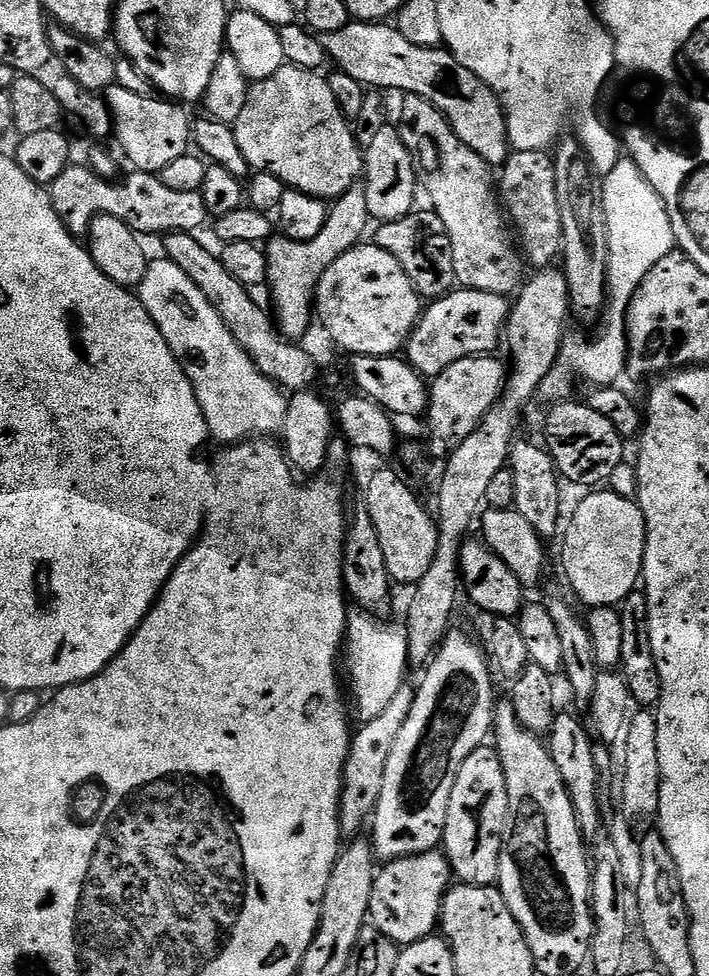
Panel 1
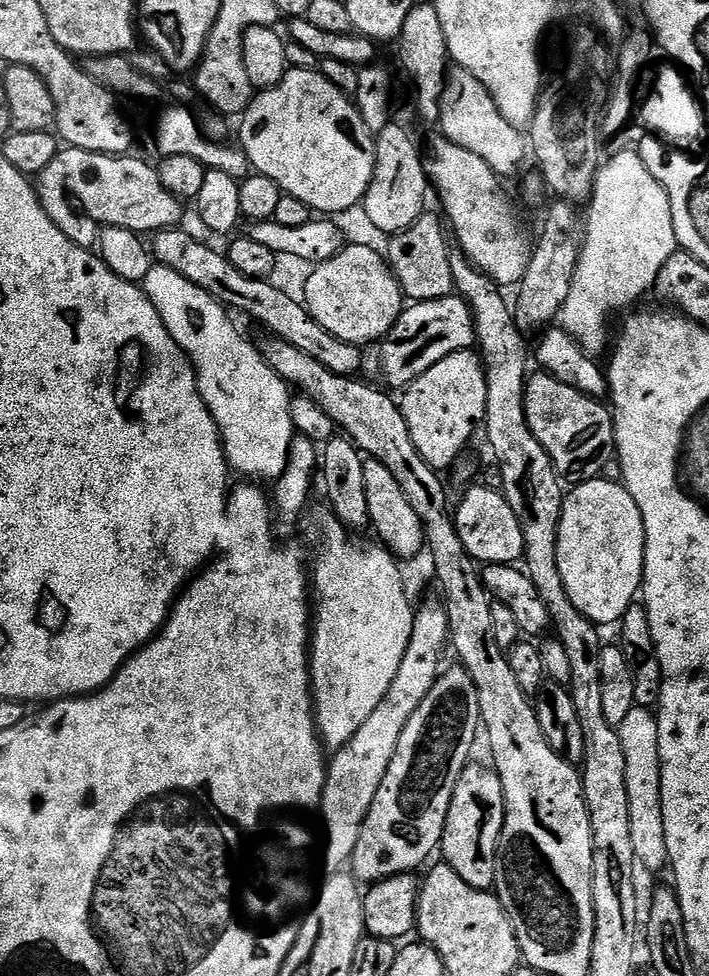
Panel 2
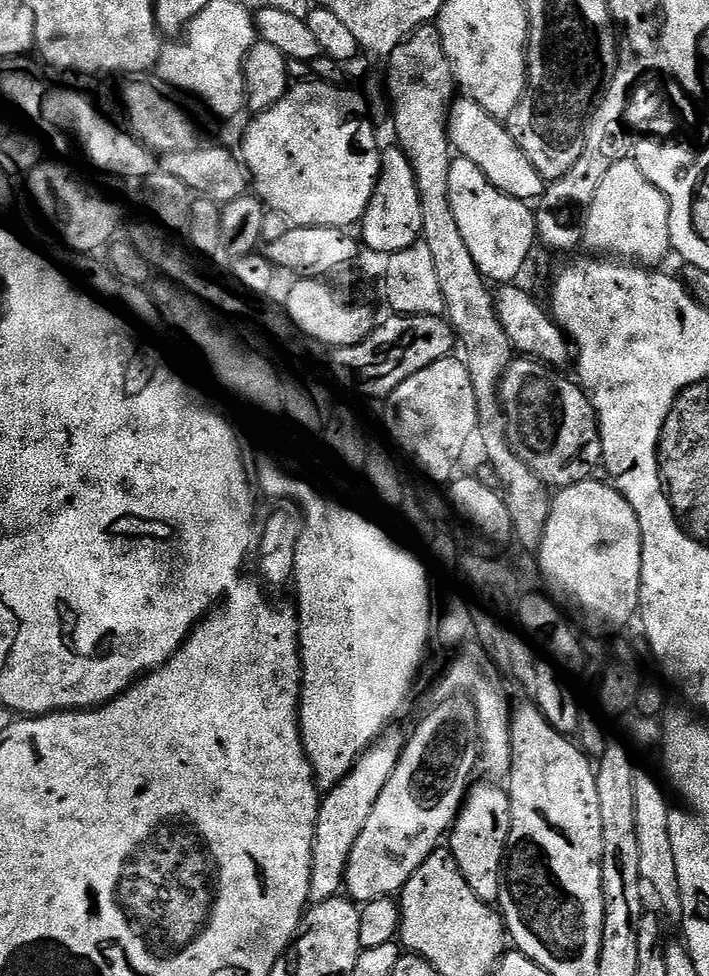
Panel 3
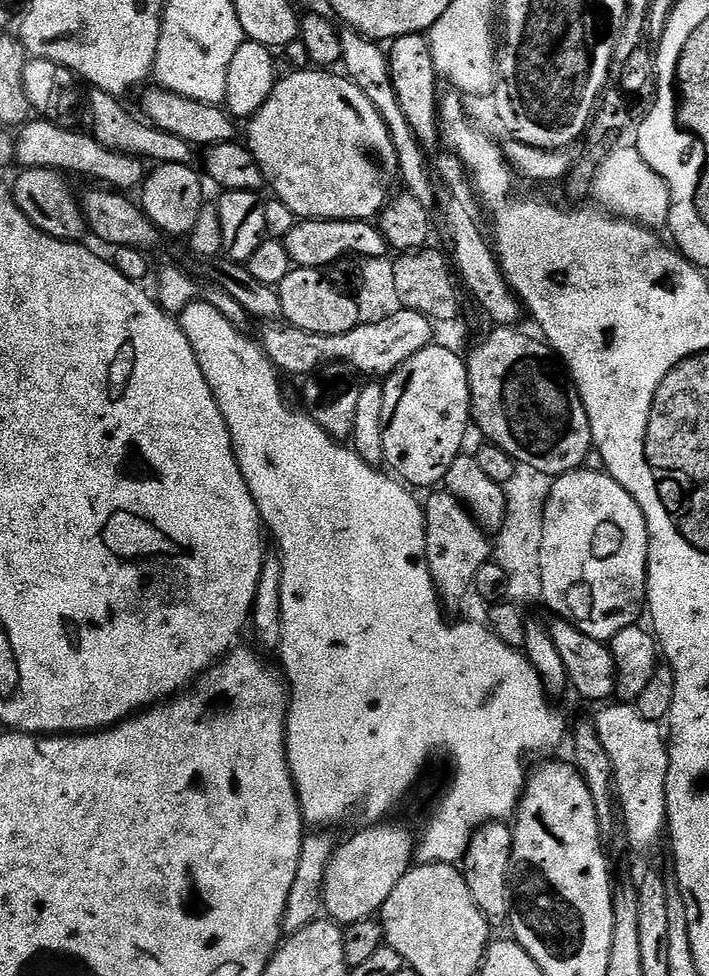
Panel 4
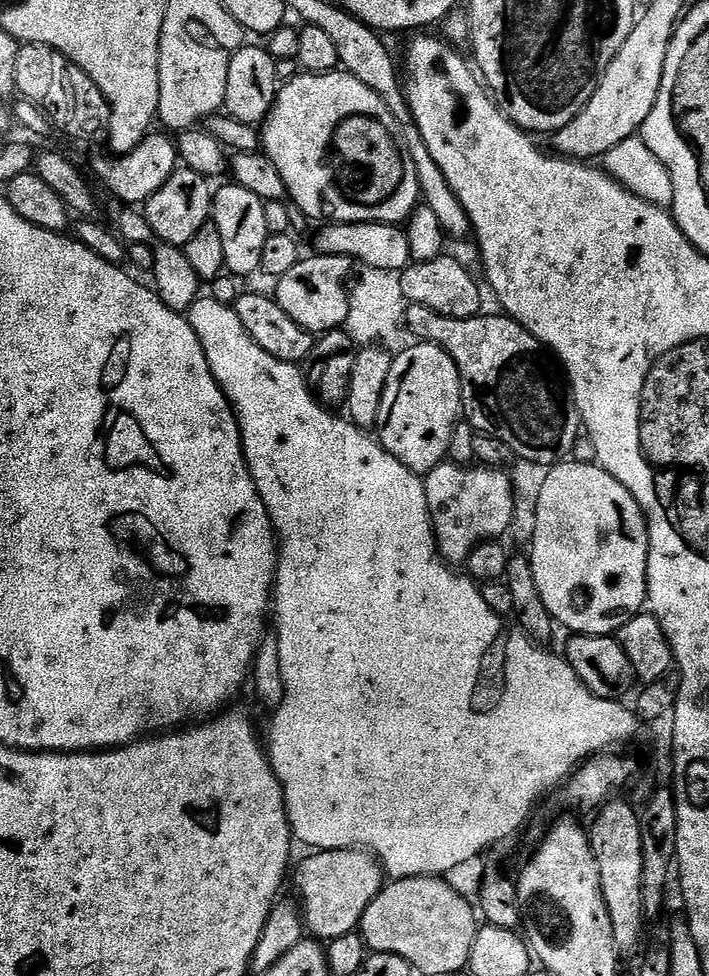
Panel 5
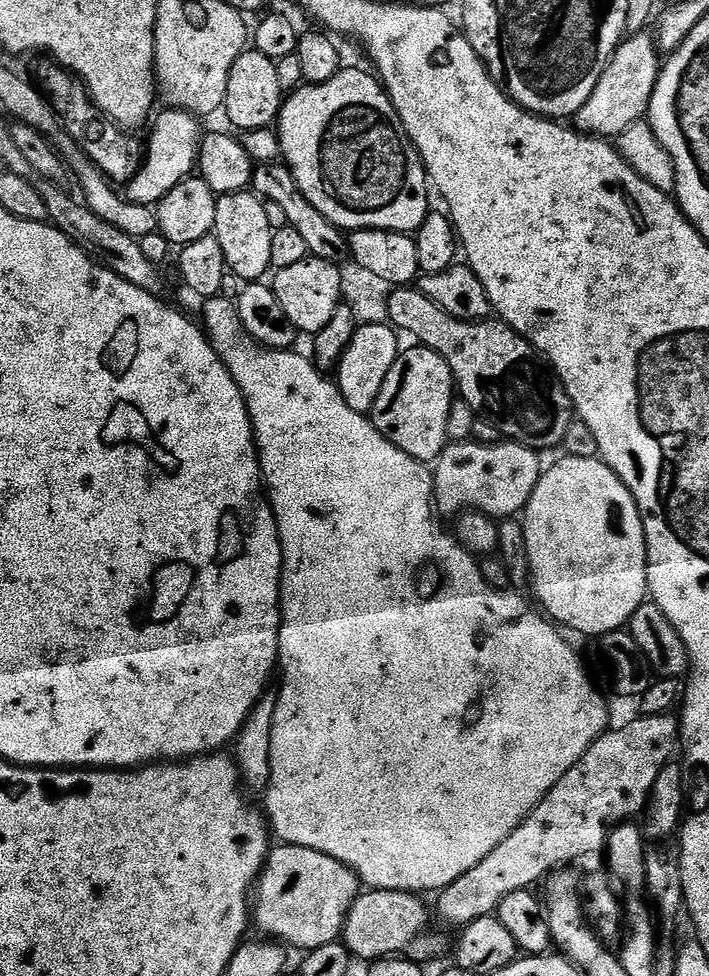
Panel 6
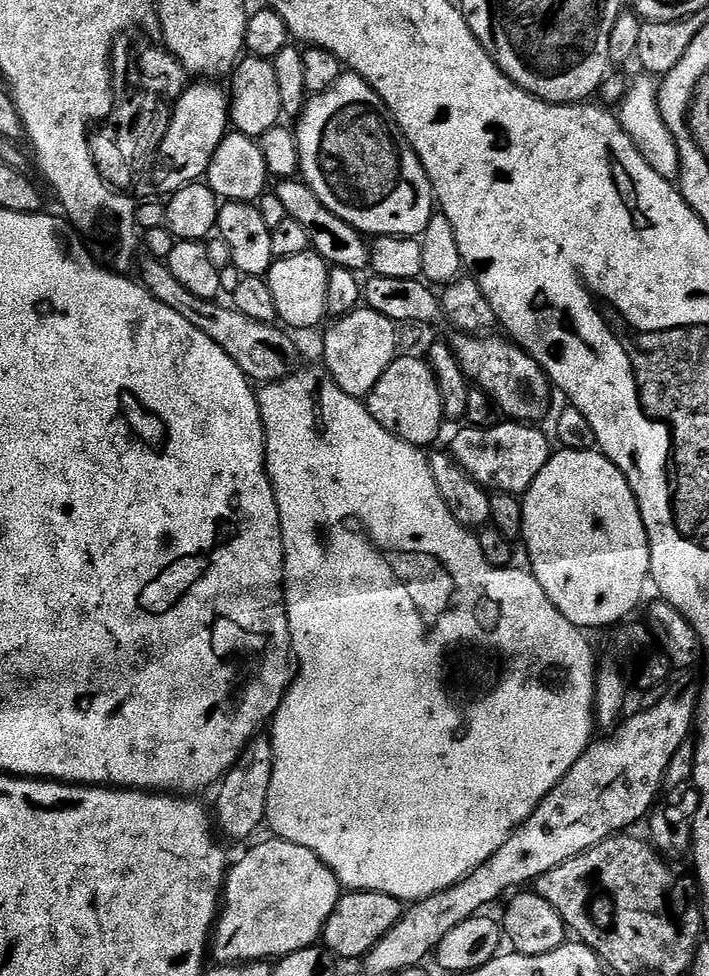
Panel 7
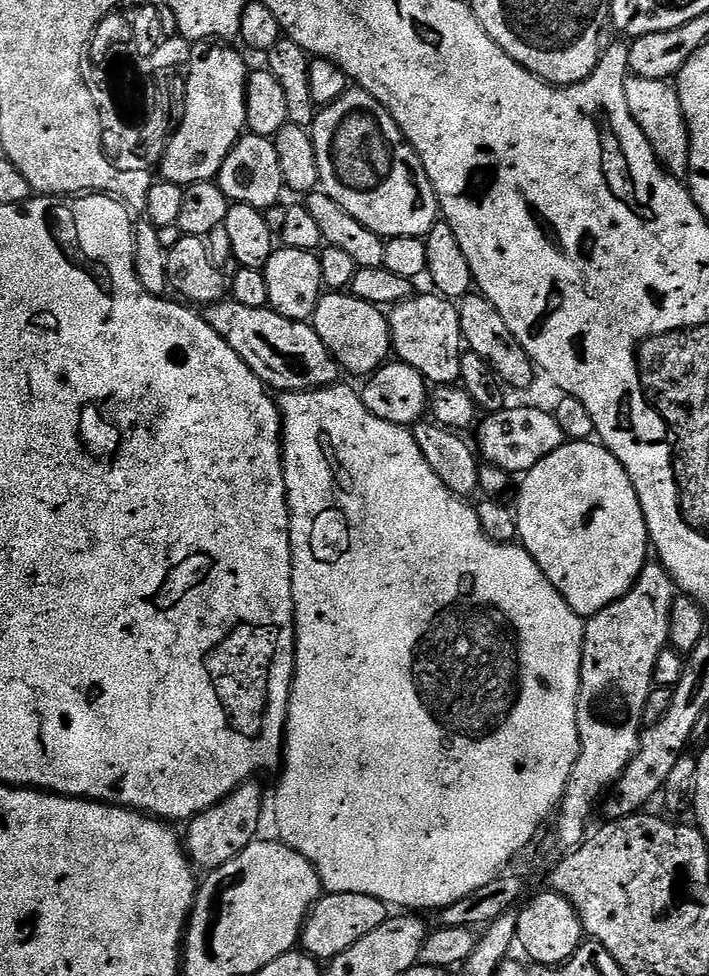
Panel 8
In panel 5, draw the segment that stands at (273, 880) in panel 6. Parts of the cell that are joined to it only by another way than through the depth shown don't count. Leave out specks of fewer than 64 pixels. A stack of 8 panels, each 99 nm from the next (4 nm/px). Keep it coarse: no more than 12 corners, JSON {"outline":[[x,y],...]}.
{"outline":[[371,852],[308,854],[296,872],[307,931],[357,931],[386,873]]}

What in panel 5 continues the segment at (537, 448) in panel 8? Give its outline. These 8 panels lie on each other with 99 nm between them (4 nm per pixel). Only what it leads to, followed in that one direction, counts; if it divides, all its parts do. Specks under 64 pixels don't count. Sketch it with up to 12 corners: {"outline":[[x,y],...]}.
{"outline":[[445,462],[427,472],[436,550],[467,565],[509,535],[505,469]]}

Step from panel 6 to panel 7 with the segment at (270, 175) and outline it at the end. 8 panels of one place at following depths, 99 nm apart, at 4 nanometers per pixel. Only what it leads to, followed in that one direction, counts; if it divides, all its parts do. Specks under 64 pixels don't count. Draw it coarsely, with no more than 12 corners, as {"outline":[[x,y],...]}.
{"outline":[[281,179],[283,215],[306,226],[334,268],[360,274],[369,241],[322,206],[303,179]]}

